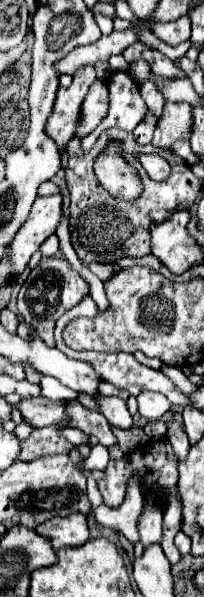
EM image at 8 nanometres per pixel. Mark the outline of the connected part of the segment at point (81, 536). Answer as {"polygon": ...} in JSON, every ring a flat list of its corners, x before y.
{"polygon":[[72,514,68,518,52,518,36,526,36,532,48,538,54,550,62,546,80,546,90,538,88,520,84,514]]}

